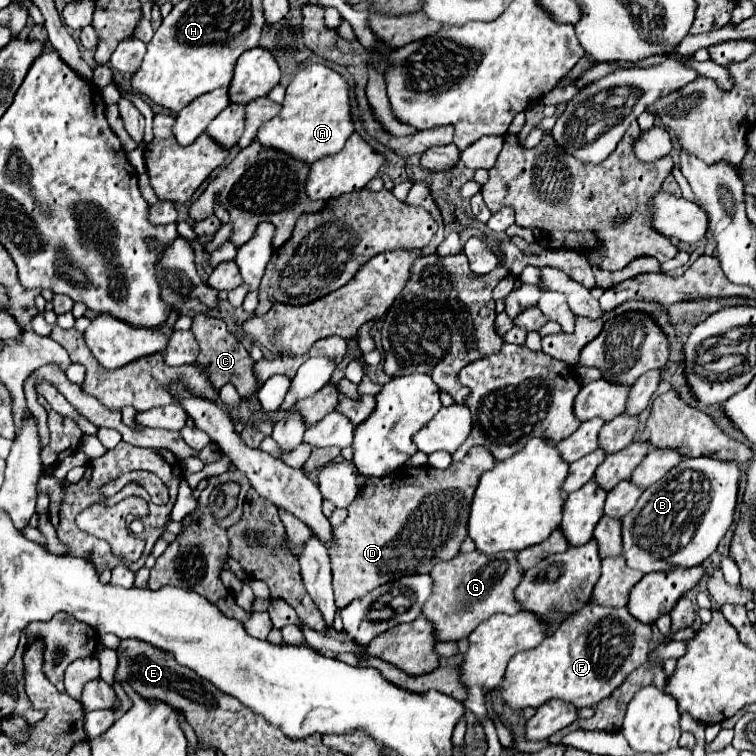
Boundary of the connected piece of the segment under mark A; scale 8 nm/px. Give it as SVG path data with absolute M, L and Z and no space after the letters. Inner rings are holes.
M307 65L291 79L285 89L285 101L281 111L257 131L255 141L261 143L263 149L289 153L289 157L297 157L297 161L305 161L309 165L313 161L319 161L321 157L339 153L353 133L347 89L349 87L345 79L329 67Z

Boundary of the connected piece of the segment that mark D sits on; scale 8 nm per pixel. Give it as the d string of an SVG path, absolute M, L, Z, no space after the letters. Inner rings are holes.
M473 447L461 461L451 463L443 471L427 465L403 465L387 477L369 479L349 505L349 517L339 527L333 527L333 533L337 533L337 549L329 549L329 559L333 569L335 605L343 609L353 599L359 599L375 587L393 581L395 575L429 573L439 561L453 559L459 553L461 541L467 537L467 517L479 477L493 467L493 455L481 447Z

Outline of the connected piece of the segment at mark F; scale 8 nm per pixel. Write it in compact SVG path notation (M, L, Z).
M589 605L583 607L575 617L569 617L553 637L543 639L537 647L517 653L507 669L505 669L505 681L501 685L501 697L503 703L515 711L533 707L551 701L551 699L563 699L567 703L573 703L575 707L593 707L601 699L609 697L613 689L617 689L625 677L637 669L641 663L645 663L649 655L649 639L651 639L651 625L645 625L629 615L627 607L621 609L607 609L601 605Z

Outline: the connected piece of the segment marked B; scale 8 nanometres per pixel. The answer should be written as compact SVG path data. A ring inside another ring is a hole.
M697 457L697 459L683 459L677 467L673 467L661 481L653 483L649 489L645 489L637 501L637 505L621 519L621 537L623 537L623 557L627 561L627 565L631 569L639 569L641 573L651 573L651 571L669 571L669 569L689 569L695 565L701 565L719 545L719 541L723 539L723 535L729 531L731 523L733 523L733 513L737 507L737 491L739 491L739 465L733 461L719 461L719 459L711 459L711 457Z

